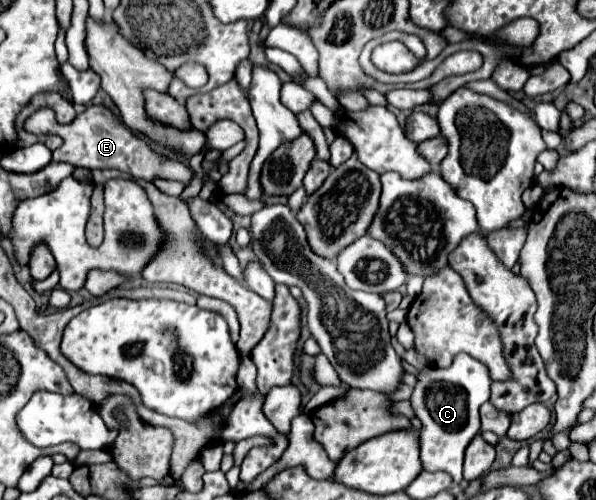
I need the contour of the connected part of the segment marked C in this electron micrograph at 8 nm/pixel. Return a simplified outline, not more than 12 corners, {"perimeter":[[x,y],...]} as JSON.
{"perimeter":[[467,354],[417,374],[425,470],[463,480],[489,370]]}

